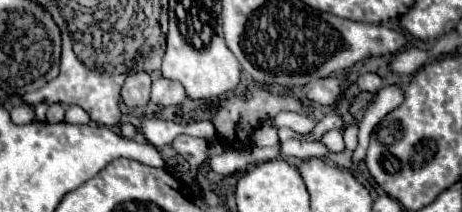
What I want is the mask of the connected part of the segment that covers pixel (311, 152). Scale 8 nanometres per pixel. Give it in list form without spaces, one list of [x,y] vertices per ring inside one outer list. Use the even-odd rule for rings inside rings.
[[[291,139],[281,144],[281,155],[293,156],[306,160],[309,158],[320,158],[327,155],[327,148],[318,142],[302,142]]]

